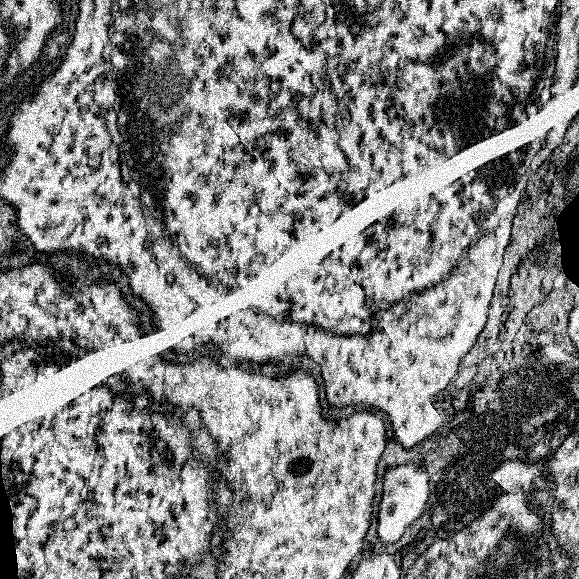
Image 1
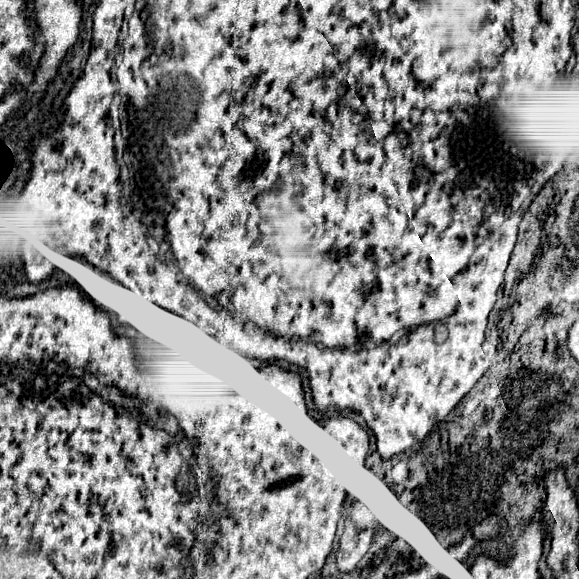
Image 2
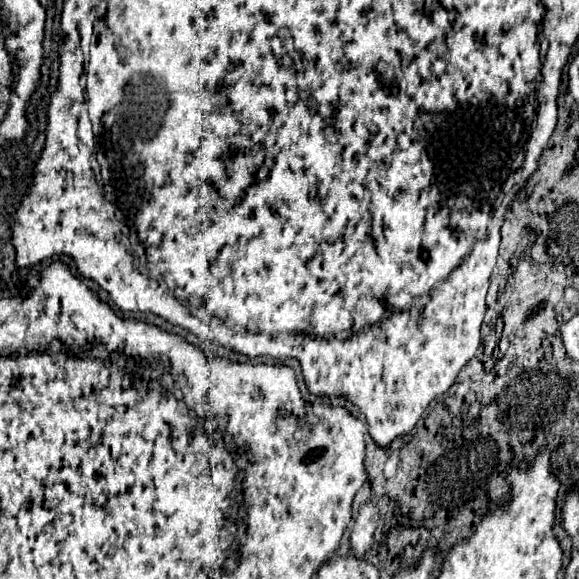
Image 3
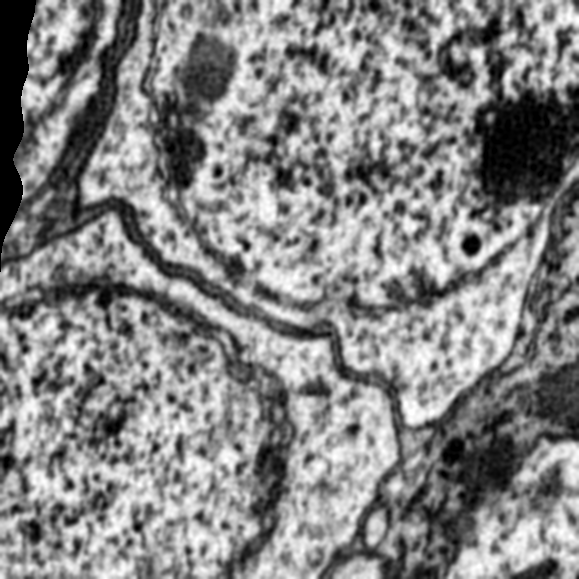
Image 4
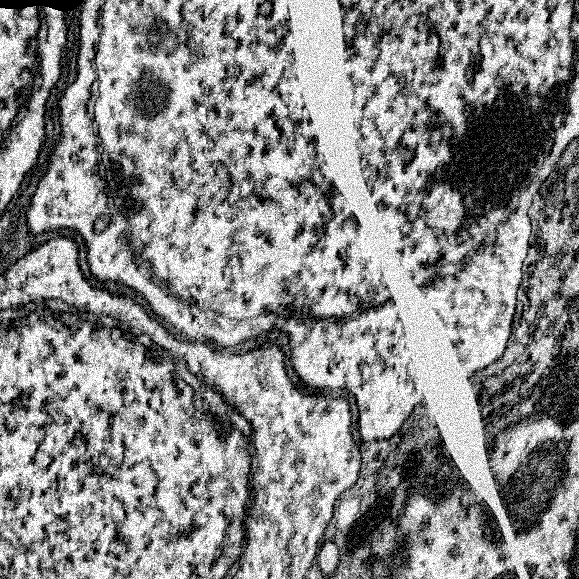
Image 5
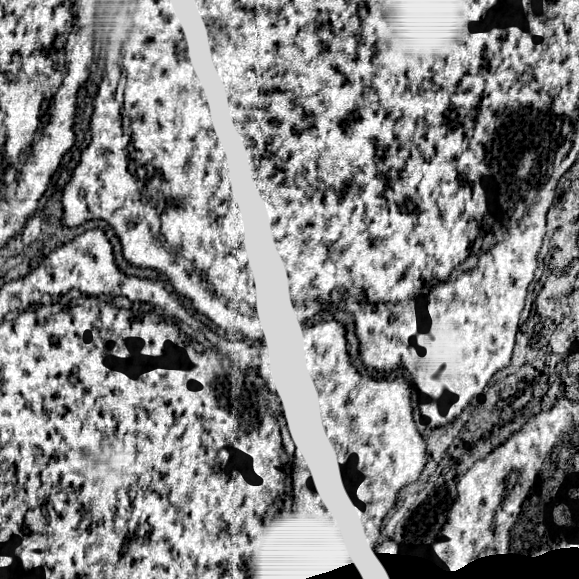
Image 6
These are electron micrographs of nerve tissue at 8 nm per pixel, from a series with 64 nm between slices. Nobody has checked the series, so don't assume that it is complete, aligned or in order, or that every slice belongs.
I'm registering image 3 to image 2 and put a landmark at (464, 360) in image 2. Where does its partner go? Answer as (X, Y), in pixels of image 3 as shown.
(450, 343)

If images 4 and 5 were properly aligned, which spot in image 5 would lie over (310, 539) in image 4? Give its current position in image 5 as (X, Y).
(275, 556)

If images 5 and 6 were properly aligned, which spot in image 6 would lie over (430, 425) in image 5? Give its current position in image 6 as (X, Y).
(492, 409)

